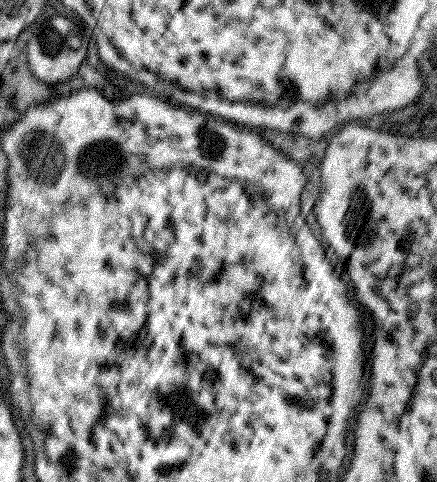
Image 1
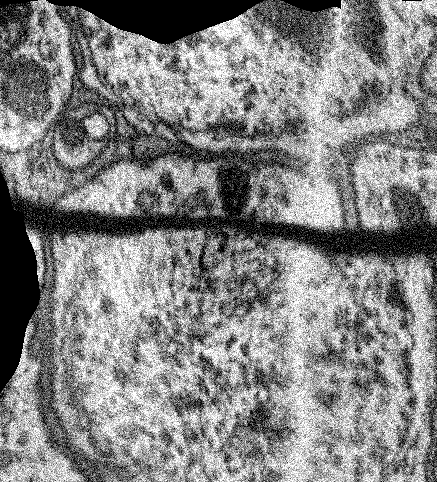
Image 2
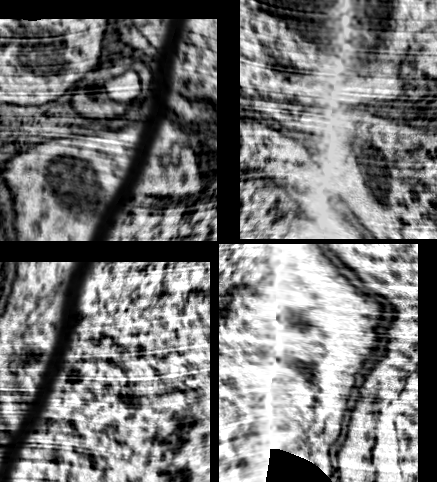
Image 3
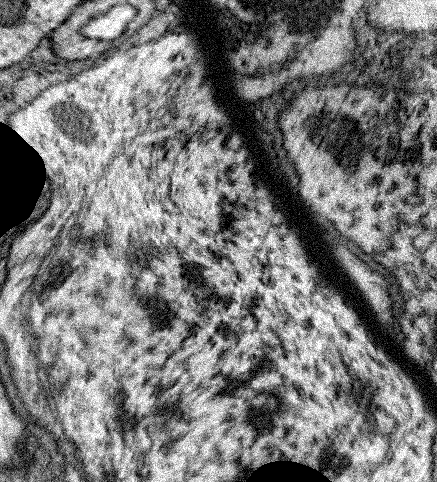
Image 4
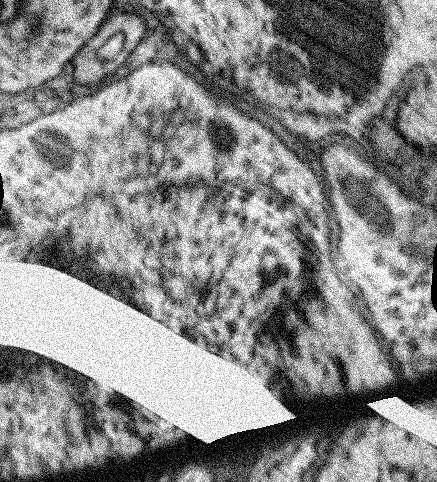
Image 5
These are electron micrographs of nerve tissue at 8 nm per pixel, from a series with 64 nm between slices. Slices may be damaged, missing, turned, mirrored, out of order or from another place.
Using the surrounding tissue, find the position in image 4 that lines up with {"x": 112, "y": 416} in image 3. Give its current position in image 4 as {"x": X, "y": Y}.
{"x": 208, "y": 351}

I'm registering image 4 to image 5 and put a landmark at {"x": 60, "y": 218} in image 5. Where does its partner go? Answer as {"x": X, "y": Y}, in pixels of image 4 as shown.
{"x": 84, "y": 190}

